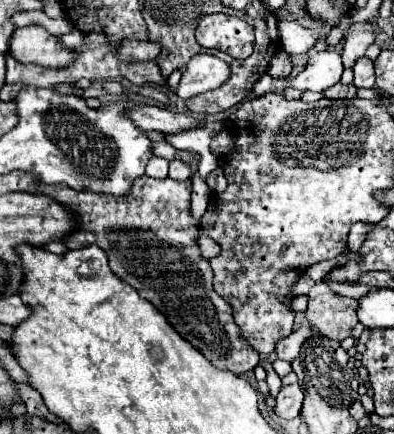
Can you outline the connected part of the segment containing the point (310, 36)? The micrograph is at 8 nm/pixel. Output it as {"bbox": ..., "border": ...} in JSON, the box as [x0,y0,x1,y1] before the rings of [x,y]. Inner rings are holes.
{"bbox":[276,16,318,54],"border":[[[276,16],[278,20],[278,32],[280,32],[280,42],[282,42],[282,48],[288,52],[288,54],[302,54],[304,50],[310,50],[310,46],[316,42],[318,34],[298,26],[296,22],[288,22],[288,20],[282,20],[280,16]]]}

